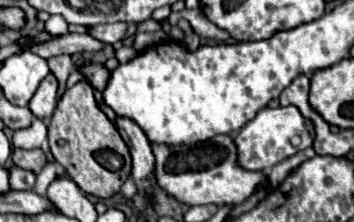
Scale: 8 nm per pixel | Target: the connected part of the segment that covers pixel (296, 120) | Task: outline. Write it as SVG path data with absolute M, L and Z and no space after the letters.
M277 106L277 108L263 108L259 114L239 130L235 142L239 150L239 164L245 170L265 170L281 160L293 156L299 150L305 150L315 140L315 128L311 120L305 120L301 112L293 106Z

